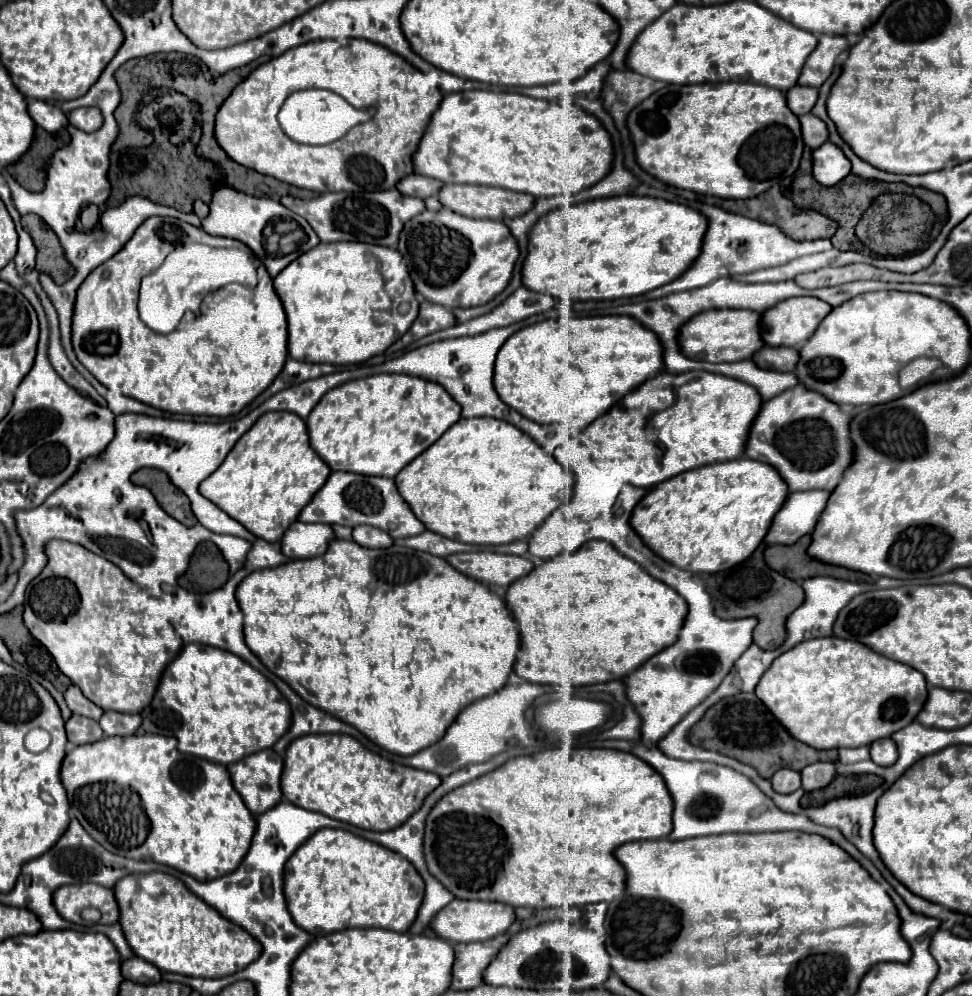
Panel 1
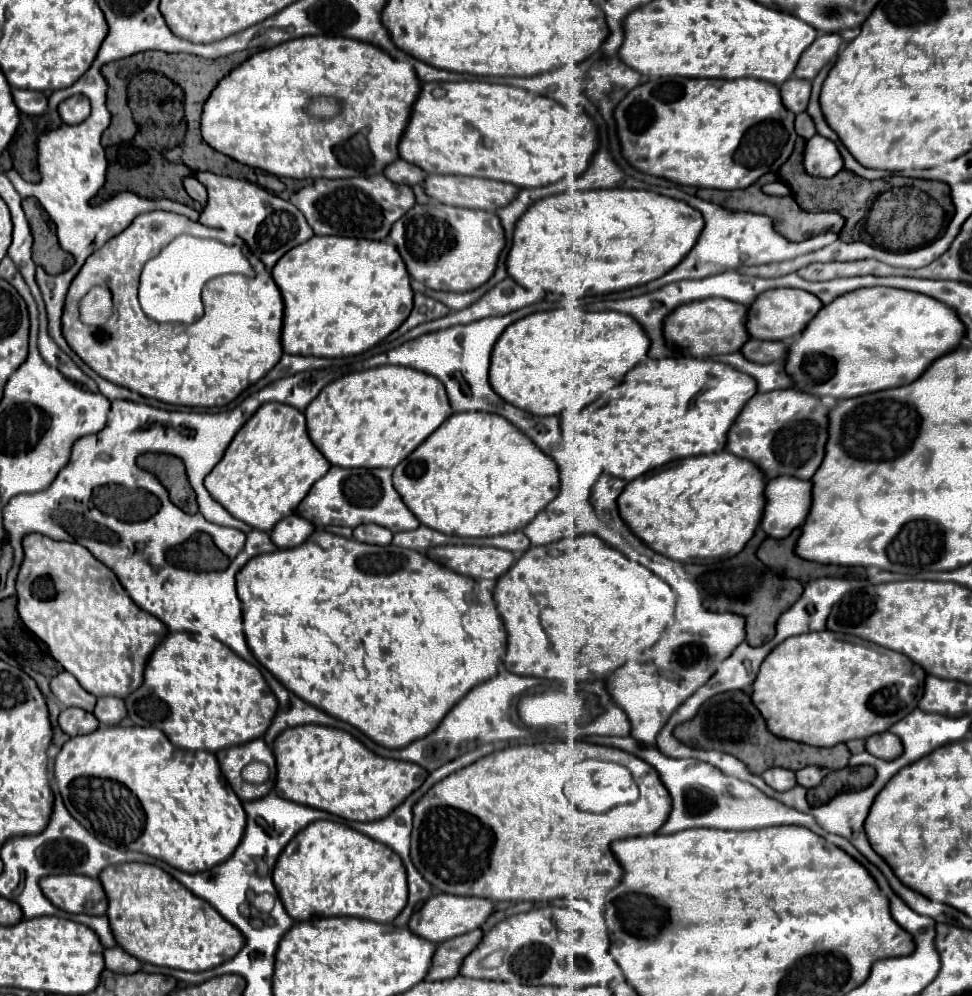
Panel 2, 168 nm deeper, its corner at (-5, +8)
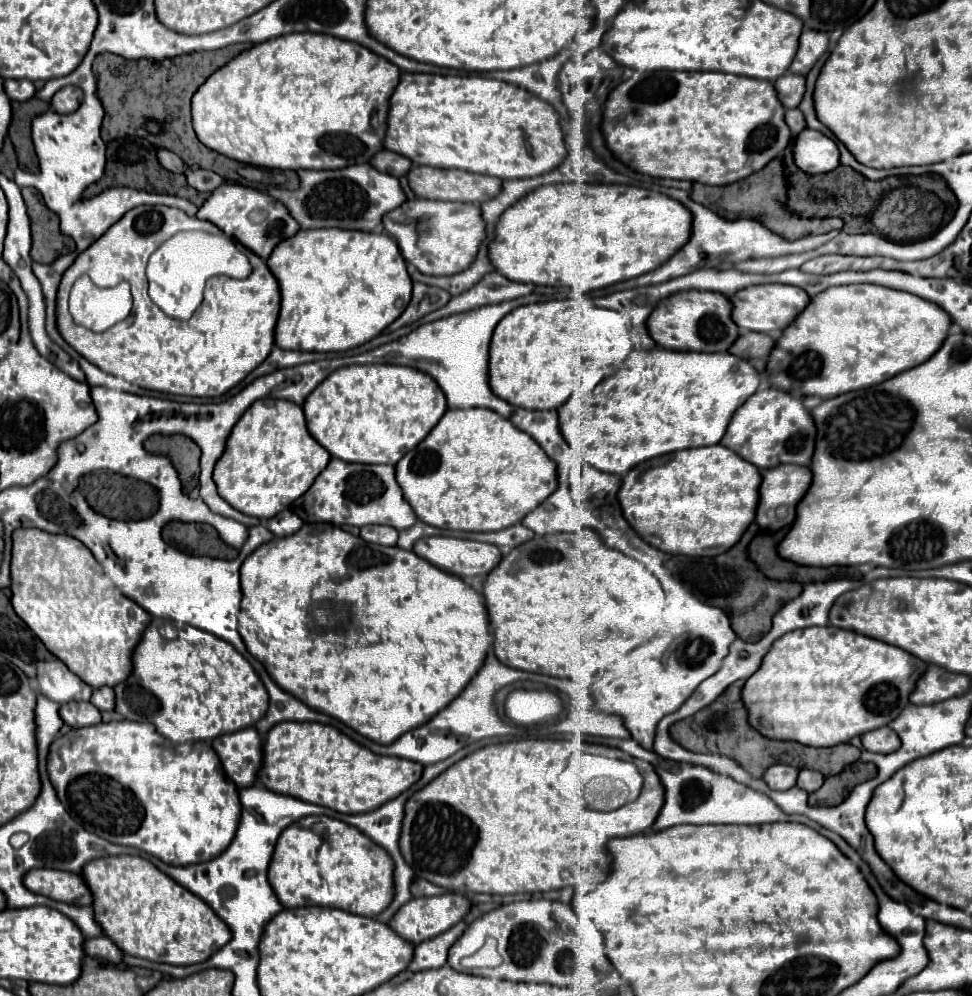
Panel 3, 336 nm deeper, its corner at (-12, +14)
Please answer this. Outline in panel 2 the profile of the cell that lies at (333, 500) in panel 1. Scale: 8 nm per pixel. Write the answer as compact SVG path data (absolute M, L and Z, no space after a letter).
M331 466L329 472L313 484L305 500L297 506L297 516L309 520L317 526L349 526L355 528L359 524L379 524L383 528L389 528L393 534L403 530L413 530L419 526L417 518L411 514L411 510L403 504L401 496L391 484L391 470L365 470L365 468L337 468Z

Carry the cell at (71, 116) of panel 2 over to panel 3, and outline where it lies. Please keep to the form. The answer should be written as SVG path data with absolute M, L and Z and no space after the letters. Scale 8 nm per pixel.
M66 86L64 90L54 94L50 104L52 104L52 110L56 110L58 114L70 114L80 108L82 100L84 100L84 92L78 86Z

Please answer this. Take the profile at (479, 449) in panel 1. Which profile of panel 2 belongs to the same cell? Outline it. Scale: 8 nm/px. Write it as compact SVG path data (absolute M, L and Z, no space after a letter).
M459 412L449 416L409 460L393 470L393 486L415 518L443 534L463 538L497 536L525 528L559 494L559 468L519 428L497 414Z

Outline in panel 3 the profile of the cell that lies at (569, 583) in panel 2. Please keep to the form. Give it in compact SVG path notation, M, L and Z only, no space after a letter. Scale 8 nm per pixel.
M594 530L534 536L514 548L488 574L482 590L490 614L494 652L510 668L572 680L588 680L614 660L656 636L664 608L660 580L634 558L608 548Z

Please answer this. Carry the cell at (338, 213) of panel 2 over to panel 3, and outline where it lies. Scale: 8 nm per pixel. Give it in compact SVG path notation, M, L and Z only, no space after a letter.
M372 164L364 166L346 166L344 170L300 170L300 188L282 190L270 188L276 200L286 202L292 216L300 222L304 230L308 228L346 228L374 232L382 226L382 216L390 210L396 210L406 202L406 194L400 186L400 180L376 170Z

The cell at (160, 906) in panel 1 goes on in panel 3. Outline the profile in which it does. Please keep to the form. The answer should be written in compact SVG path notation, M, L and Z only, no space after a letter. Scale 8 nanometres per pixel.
M142 856L98 858L84 866L82 874L88 886L92 886L96 898L94 914L100 926L104 926L104 936L116 942L124 954L188 966L206 962L232 940L230 928L202 898L180 886Z

